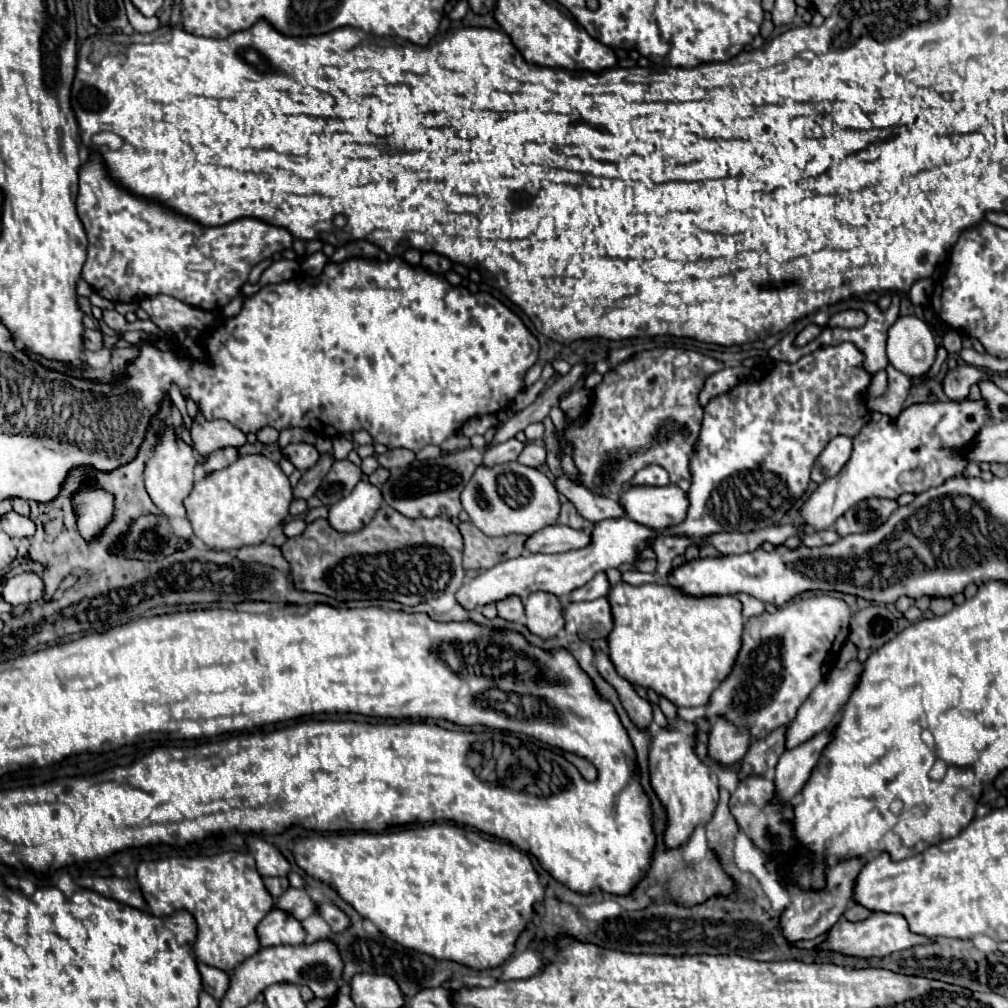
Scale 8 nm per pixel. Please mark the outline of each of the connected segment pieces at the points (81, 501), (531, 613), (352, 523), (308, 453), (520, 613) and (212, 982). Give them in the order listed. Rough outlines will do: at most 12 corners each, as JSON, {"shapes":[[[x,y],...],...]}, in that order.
{"shapes":[[[86,481],[72,497],[78,533],[96,539],[112,521],[114,493]],[[526,599],[526,625],[544,639],[564,629],[560,599]],[[370,481],[330,507],[338,531],[360,531],[382,505]],[[288,443],[280,453],[300,471],[320,457],[310,443]],[[516,595],[498,601],[498,615],[524,621],[524,601]],[[198,961],[202,987],[216,999],[228,989],[222,969]]]}

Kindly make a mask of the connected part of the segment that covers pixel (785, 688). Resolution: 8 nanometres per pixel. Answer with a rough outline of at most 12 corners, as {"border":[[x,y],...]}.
{"border":[[804,597],[744,625],[712,693],[764,739],[788,725],[848,639],[852,613]]}

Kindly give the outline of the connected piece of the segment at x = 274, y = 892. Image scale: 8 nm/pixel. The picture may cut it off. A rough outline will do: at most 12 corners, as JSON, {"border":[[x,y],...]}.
{"border":[[264,877],[274,899],[290,887],[284,877]]}

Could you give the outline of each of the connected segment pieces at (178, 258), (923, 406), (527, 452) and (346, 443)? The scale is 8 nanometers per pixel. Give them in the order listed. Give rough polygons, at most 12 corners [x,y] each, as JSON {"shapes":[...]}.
{"shapes":[[[80,169],[82,277],[114,303],[226,307],[282,227],[202,227]],[[984,399],[914,403],[854,437],[804,503],[830,529],[870,497],[962,475]],[[528,443],[518,461],[530,467],[546,465],[546,449]],[[337,436],[332,444],[335,460],[345,459],[354,449],[354,443]]]}

